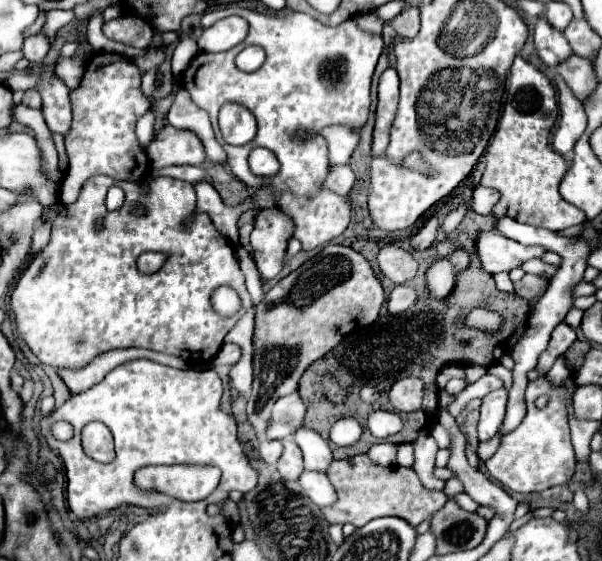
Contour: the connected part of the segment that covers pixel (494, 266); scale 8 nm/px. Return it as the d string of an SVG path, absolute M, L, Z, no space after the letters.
M479 232L475 238L481 266L489 274L509 272L529 258L541 258L547 250L543 246L523 246L497 232Z

